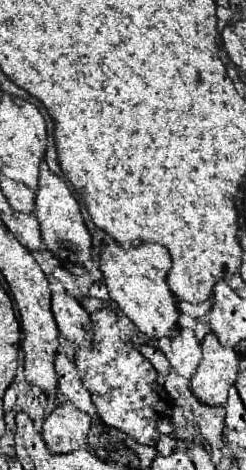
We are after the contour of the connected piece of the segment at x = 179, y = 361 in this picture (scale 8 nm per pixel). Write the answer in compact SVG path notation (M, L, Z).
M177 327L177 331L173 331L169 339L171 339L171 349L167 351L167 359L173 371L189 379L193 369L197 367L197 341L193 337L193 331Z

